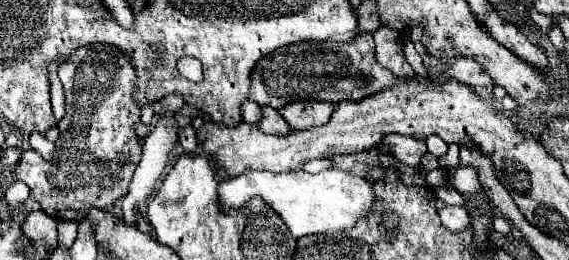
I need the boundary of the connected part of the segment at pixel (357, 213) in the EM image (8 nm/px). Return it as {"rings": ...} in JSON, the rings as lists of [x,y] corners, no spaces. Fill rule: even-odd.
{"rings":[[[338,168],[310,174],[304,170],[292,172],[268,172],[268,170],[248,170],[242,176],[220,182],[220,204],[224,208],[240,208],[252,196],[262,196],[266,204],[272,206],[290,228],[294,238],[308,234],[326,234],[338,230],[350,230],[368,218],[370,208],[376,202],[374,186],[354,172],[344,172]]]}

